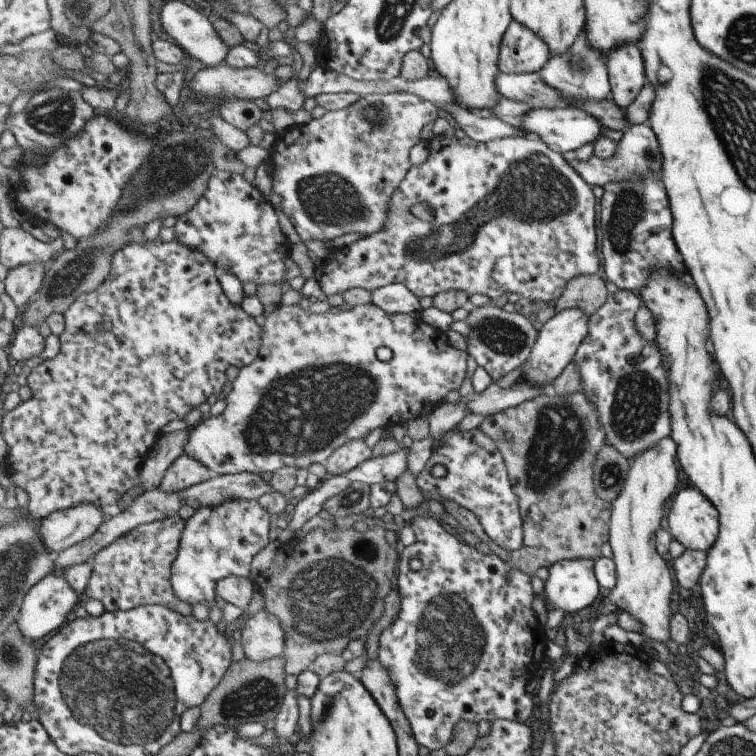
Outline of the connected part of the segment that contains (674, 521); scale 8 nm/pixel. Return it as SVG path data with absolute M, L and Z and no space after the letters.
M693 487L679 490L667 512L668 532L684 549L707 551L718 535L717 508Z

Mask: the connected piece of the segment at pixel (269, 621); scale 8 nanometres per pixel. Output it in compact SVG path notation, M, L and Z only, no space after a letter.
M260 611L247 620L241 632L244 655L249 661L261 663L284 654L285 632L275 614Z

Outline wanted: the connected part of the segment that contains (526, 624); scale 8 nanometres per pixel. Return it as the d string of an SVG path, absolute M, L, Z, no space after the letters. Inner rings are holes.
M414 516L408 521L414 533L416 541L413 545L405 548L400 548L400 566L398 575L398 592L402 599L402 606L397 617L393 618L392 623L380 634L378 639L378 658L383 664L383 667L389 672L391 681L394 683L395 691L397 692L402 710L405 712L417 743L429 749L429 751L446 749L453 741L455 732L459 724L466 722L474 723L475 725L483 720L488 723L494 721L516 721L527 723L533 719L533 710L535 710L535 702L531 698L531 694L527 693L527 685L531 680L535 680L537 671L543 669L543 660L546 658L545 648L547 648L547 632L543 628L535 616L533 610L533 600L536 594L531 586L531 576L521 571L520 569L512 569L508 567L498 555L490 554L485 556L479 550L475 550L473 545L467 545L464 542L459 542L441 526L437 518L426 516ZM416 556L422 562L423 568L415 572L409 566L411 557Z

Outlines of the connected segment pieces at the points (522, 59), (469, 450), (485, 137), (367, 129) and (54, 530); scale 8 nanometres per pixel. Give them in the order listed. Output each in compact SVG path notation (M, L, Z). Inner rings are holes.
M513 20L500 49L499 69L510 74L539 73L550 62L551 50L541 35Z
M479 427L467 432L458 432L457 429L454 429L445 436L445 439L435 441L435 443L437 442L441 443L441 447L432 453L424 469L417 477L424 498L427 500L432 498L440 503L457 502L460 506L475 512L487 535L496 544L499 544L499 547L505 548L508 552L520 550L523 547L523 518L520 512L520 499L514 492L512 481L508 476L506 461L502 452L498 450L497 444L490 437L487 437L487 434L484 434ZM436 464L445 466L447 471L445 476L435 478L431 474L431 468Z
M456 105L449 106L448 110L466 136L483 143L506 137L528 136L522 127L505 124L494 115Z
M396 91L389 94L369 94L363 96L357 103L350 105L348 108L339 111L327 111L318 120L311 120L308 124L297 125L295 128L289 128L285 132L276 132L276 144L274 150L269 154L269 160L266 164L271 168L270 176L272 178L271 191L281 197L282 212L290 219L296 232L304 242L309 240L322 241L324 239L333 239L335 236L344 233L361 232L361 234L373 235L380 232L386 225L388 220L388 212L390 211L390 201L393 194L402 185L403 180L409 173L413 164L410 162L410 153L416 145L420 144L419 132L425 128L426 124L435 124L439 119L439 110L431 102L404 91ZM366 107L377 107L382 112L384 120L381 125L369 123L362 114L362 110Z
M82 503L56 511L43 519L39 526L48 547L60 554L98 533L108 516L97 503Z

